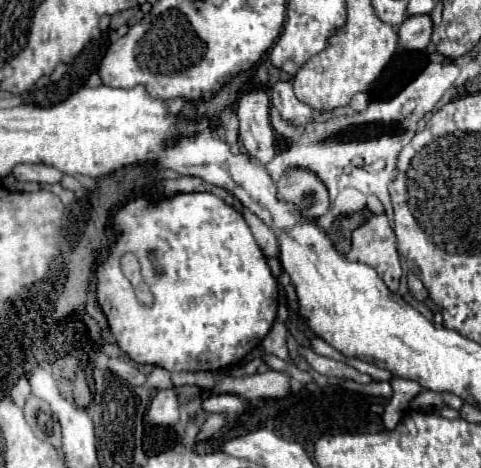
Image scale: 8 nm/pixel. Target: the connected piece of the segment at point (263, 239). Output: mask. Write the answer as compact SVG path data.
M244 207L240 213L244 215L248 227L252 229L252 235L254 235L256 243L260 245L262 253L264 253L264 255L278 255L278 243L276 243L274 233L272 233L254 213L250 213L246 207Z

